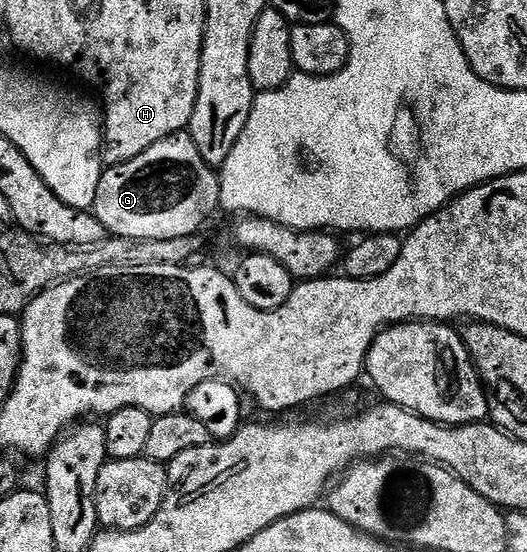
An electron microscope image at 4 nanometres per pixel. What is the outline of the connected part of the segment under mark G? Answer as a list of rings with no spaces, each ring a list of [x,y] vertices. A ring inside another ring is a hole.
[[[181,132],[153,143],[129,163],[104,168],[93,212],[113,237],[181,239],[196,236],[219,208],[219,174],[201,159],[197,143]]]

